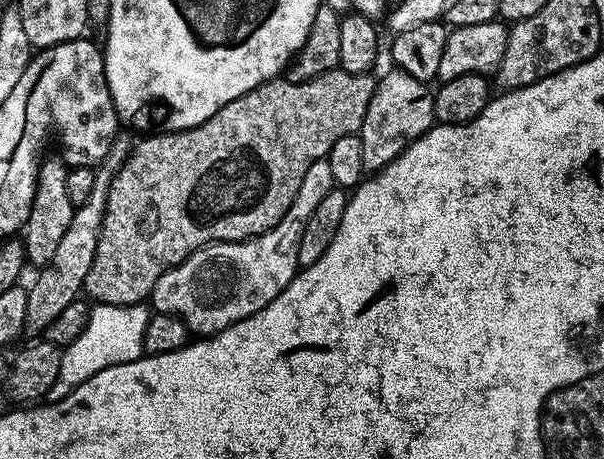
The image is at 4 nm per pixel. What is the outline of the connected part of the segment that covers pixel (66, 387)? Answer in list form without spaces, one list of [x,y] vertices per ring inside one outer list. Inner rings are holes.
[[[120,310],[109,324],[90,326],[83,332],[74,345],[74,350],[68,350],[61,355],[58,378],[54,386],[49,390],[49,401],[61,400],[70,394],[72,388],[77,388],[86,378],[94,378],[98,370],[106,370],[110,366],[125,364],[131,360],[139,360],[145,355],[144,351],[144,326],[132,316],[127,316],[127,311]],[[76,351],[76,352],[72,352]]]

